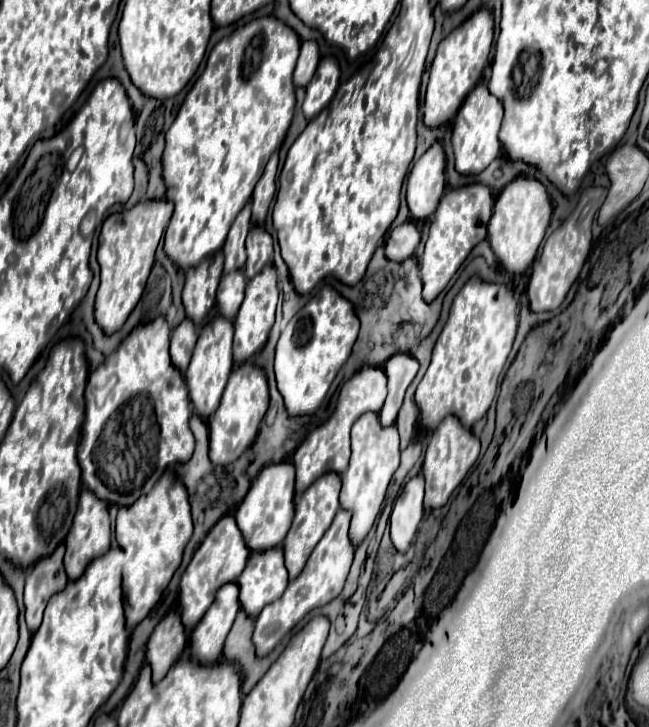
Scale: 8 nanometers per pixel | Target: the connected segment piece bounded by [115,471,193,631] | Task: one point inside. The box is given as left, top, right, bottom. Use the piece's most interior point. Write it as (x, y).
(153, 532)

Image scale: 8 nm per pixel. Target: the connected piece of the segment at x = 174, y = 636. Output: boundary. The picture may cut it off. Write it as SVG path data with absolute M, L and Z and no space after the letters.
M169 613L153 631L145 659L153 669L153 681L161 681L171 665L179 659L187 643L185 627L181 623L179 613Z

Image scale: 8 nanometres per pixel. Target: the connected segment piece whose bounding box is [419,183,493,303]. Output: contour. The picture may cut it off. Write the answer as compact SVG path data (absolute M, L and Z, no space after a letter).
M473 183L461 189L445 191L433 215L429 239L425 243L425 253L419 261L421 281L423 281L423 299L427 303L431 303L447 287L447 283L463 265L471 249L487 237L487 221L491 217L491 211L493 211L493 195L487 185Z

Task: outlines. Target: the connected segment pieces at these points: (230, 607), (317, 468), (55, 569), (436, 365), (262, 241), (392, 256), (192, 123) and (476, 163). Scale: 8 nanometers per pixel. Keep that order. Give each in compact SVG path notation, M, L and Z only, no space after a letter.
M227 583L217 591L217 597L205 617L191 633L191 657L201 665L213 665L221 659L225 637L235 621L239 605L239 589Z
M379 367L361 369L341 387L337 409L331 415L331 419L327 423L323 423L321 427L317 427L313 433L309 433L307 439L293 453L293 465L297 471L297 475L295 475L295 493L297 495L301 495L315 479L319 479L325 473L343 475L347 471L349 455L351 455L351 449L349 449L351 425L355 423L355 419L361 413L367 413L367 411L379 413L385 397L387 397L387 377Z
M59 545L51 557L41 559L27 575L27 583L25 583L27 613L25 613L25 619L27 619L27 627L33 633L41 625L43 611L45 611L49 599L55 593L63 591L65 585L69 583L69 577L63 569L63 555L65 555L65 545Z
M479 277L465 283L435 343L431 365L415 391L415 405L421 425L427 431L435 431L439 421L449 413L459 417L465 429L471 429L485 417L495 399L499 375L515 341L517 319L517 301L509 287L485 283Z
M253 225L247 235L247 263L245 277L255 277L273 259L273 237L259 225Z
M407 221L387 235L385 257L389 261L405 261L407 257L415 255L417 245L419 245L419 231L411 221Z
M275 17L253 19L239 27L213 47L205 71L165 133L163 181L175 211L163 249L183 271L223 247L231 223L251 199L269 157L283 143L295 109L293 69L299 47L297 33Z
M479 83L463 101L457 117L453 119L453 151L455 151L455 169L461 175L479 175L489 167L493 159L501 155L499 127L503 121L503 105L493 97L485 83Z

